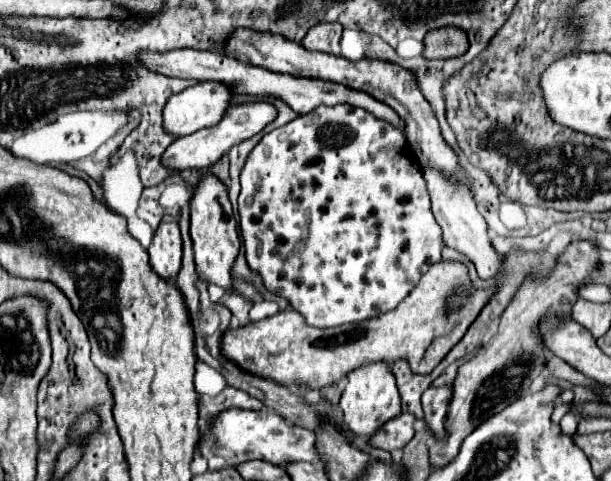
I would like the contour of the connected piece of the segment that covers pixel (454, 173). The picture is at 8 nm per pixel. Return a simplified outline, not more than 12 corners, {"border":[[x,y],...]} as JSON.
{"border":[[244,27],[226,55],[292,77],[340,83],[404,119],[420,163],[464,181],[458,157],[408,69],[308,51]]}

